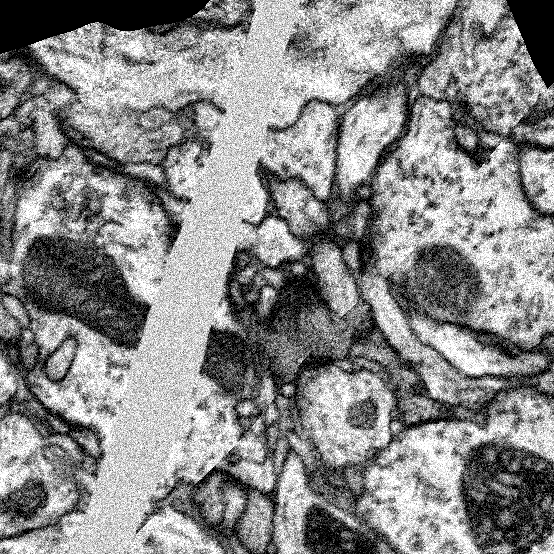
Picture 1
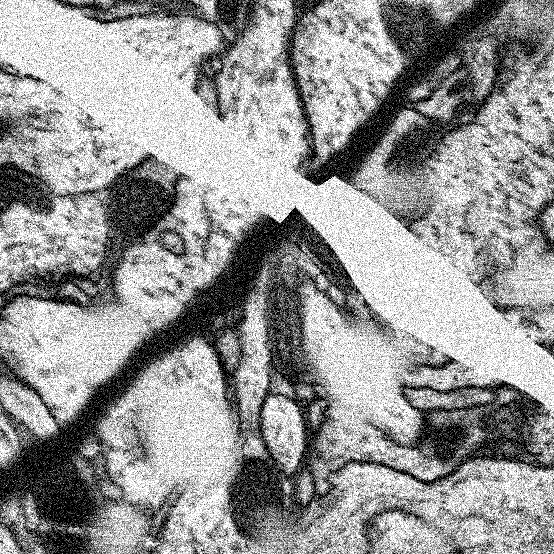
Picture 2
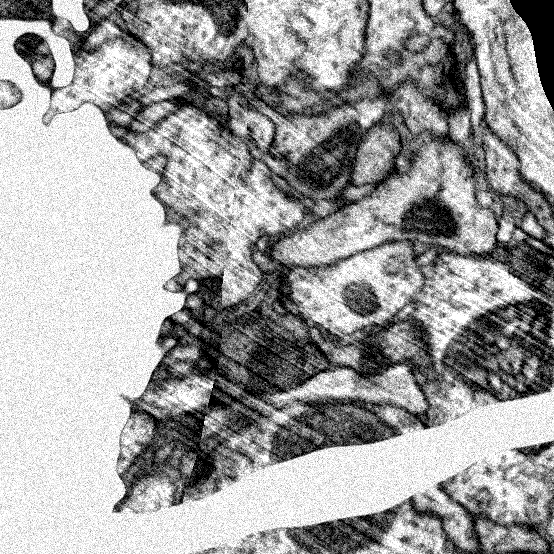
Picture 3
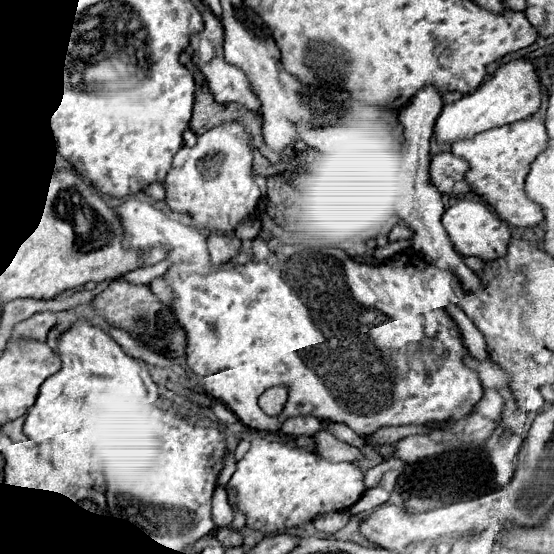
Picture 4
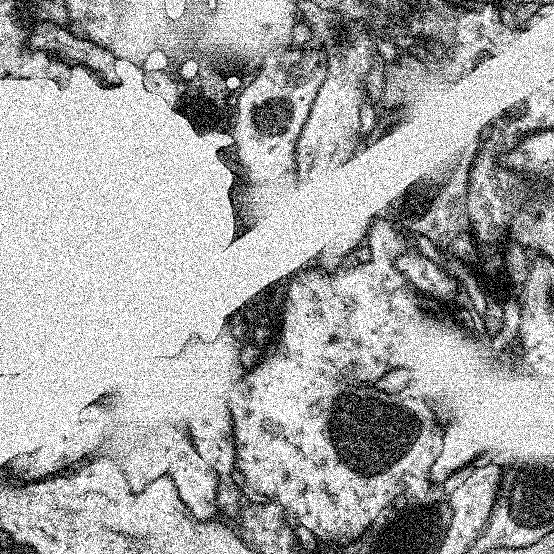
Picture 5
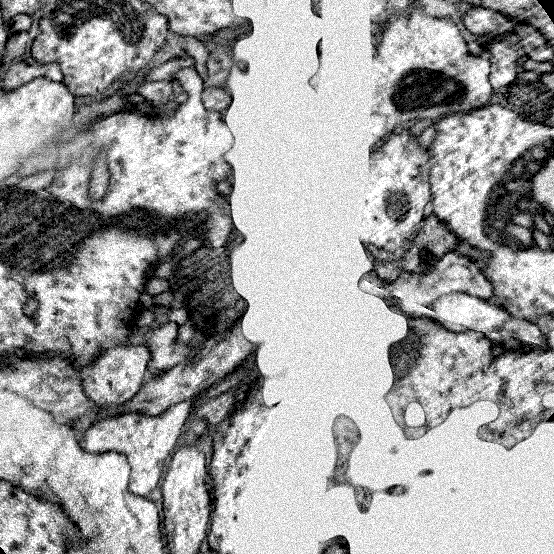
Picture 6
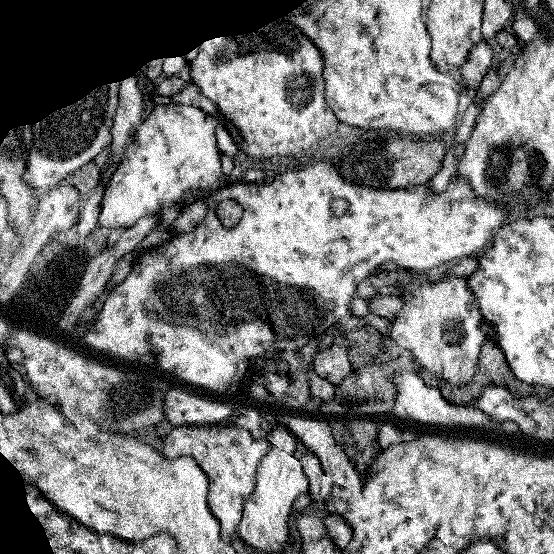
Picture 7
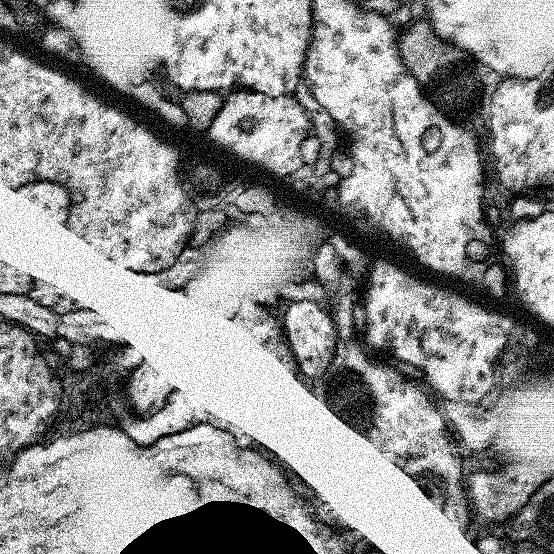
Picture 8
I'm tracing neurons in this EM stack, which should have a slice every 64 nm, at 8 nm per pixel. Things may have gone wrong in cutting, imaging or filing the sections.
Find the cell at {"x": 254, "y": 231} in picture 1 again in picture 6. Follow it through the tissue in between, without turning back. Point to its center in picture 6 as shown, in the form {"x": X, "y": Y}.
{"x": 165, "y": 353}

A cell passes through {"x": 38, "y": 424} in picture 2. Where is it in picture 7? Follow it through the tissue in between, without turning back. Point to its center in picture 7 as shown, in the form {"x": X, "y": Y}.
{"x": 129, "y": 108}

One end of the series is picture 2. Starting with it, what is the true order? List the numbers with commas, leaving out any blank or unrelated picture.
2, 8, 7, 4, 1, 6, 3, 5

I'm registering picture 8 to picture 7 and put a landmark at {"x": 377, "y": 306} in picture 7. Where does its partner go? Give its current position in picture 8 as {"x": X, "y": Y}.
{"x": 327, "y": 159}

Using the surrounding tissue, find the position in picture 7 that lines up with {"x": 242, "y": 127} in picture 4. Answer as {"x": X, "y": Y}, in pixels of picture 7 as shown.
{"x": 454, "y": 376}

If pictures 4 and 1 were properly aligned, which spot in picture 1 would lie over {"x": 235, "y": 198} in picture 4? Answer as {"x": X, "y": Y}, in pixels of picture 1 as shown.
{"x": 331, "y": 389}

